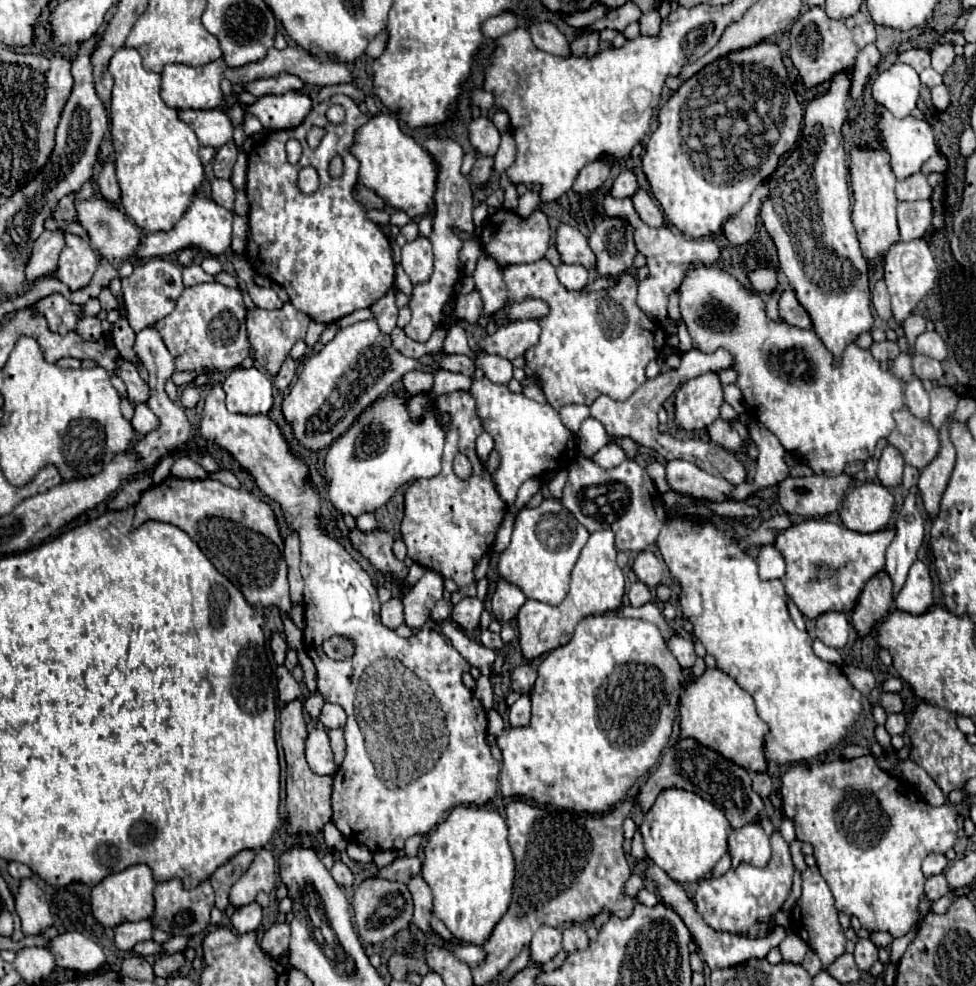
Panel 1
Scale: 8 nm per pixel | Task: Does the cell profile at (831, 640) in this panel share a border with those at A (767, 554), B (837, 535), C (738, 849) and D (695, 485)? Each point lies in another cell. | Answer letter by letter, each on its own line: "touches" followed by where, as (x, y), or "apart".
A: apart
B: touches (830, 610)
C: apart
D: apart

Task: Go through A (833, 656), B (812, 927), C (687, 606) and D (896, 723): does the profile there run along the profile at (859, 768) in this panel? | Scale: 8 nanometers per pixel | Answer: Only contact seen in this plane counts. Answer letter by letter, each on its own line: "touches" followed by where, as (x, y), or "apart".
A: apart
B: touches (827, 886)
C: touches (804, 761)
D: apart

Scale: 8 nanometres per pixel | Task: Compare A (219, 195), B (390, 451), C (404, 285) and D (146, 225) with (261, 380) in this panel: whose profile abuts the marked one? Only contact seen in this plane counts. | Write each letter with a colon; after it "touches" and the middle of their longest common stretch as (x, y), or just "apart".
A: apart
B: apart
C: apart
D: apart

